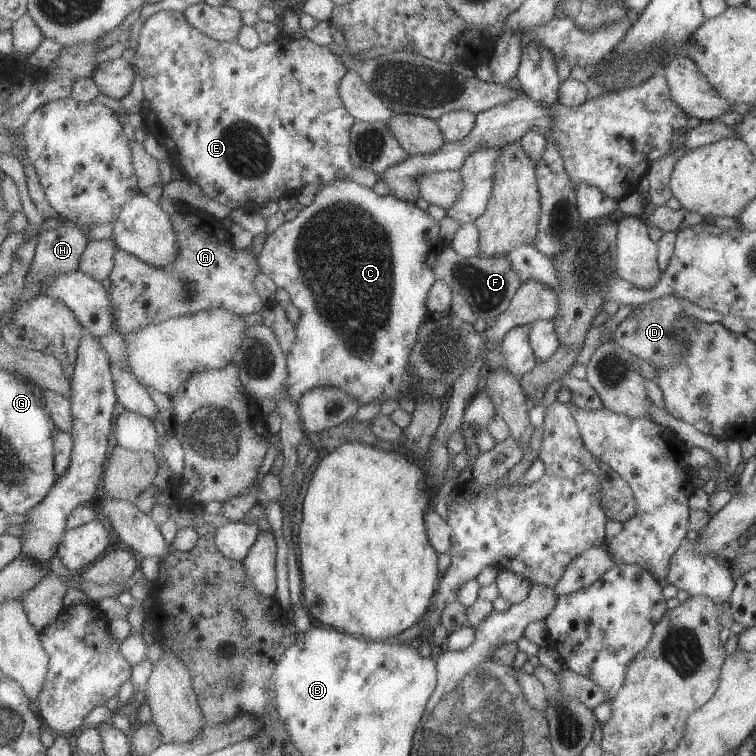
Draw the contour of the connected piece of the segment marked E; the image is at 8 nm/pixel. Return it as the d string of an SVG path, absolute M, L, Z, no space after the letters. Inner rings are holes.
M160 11L153 14L142 28L138 45L138 68L140 76L144 78L144 94L148 100L148 107L152 111L150 124L162 124L162 138L165 147L172 153L174 160L184 166L189 178L198 183L204 192L223 205L237 208L245 204L258 204L262 209L270 201L278 201L282 197L296 196L306 184L319 184L322 188L340 179L352 179L353 181L373 187L381 181L381 174L372 170L364 170L356 166L354 162L351 144L353 141L353 128L357 118L344 104L341 93L341 82L348 74L347 63L330 50L328 45L320 45L308 37L296 39L295 37L282 36L280 40L272 43L262 43L256 50L244 48L238 41L219 41L212 38L204 31L192 26L191 22L180 11Z

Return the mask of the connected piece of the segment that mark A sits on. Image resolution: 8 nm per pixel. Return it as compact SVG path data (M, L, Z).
M163 200L161 203L171 214L179 232L179 260L174 265L162 268L119 249L109 290L119 330L129 335L150 324L219 308L233 310L244 316L261 313L266 305L254 284L254 279L261 273L260 255L256 258L250 249L234 248L227 221L184 202Z

